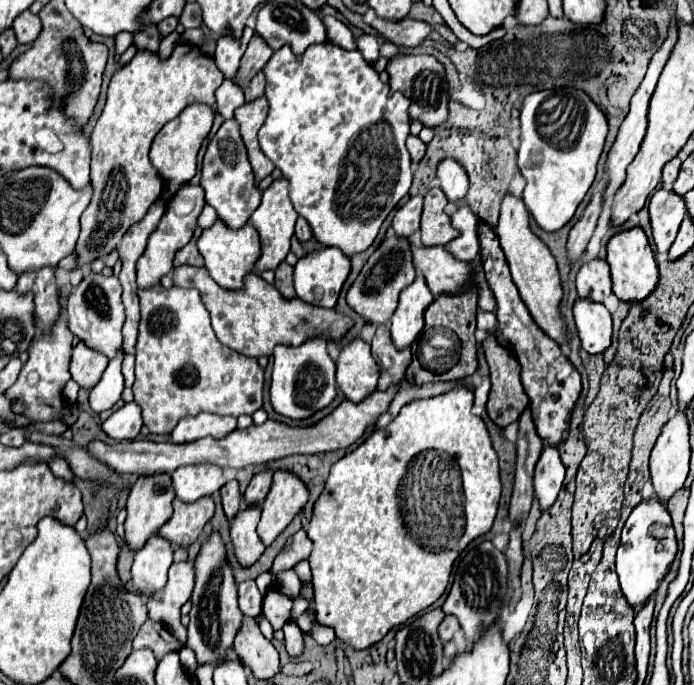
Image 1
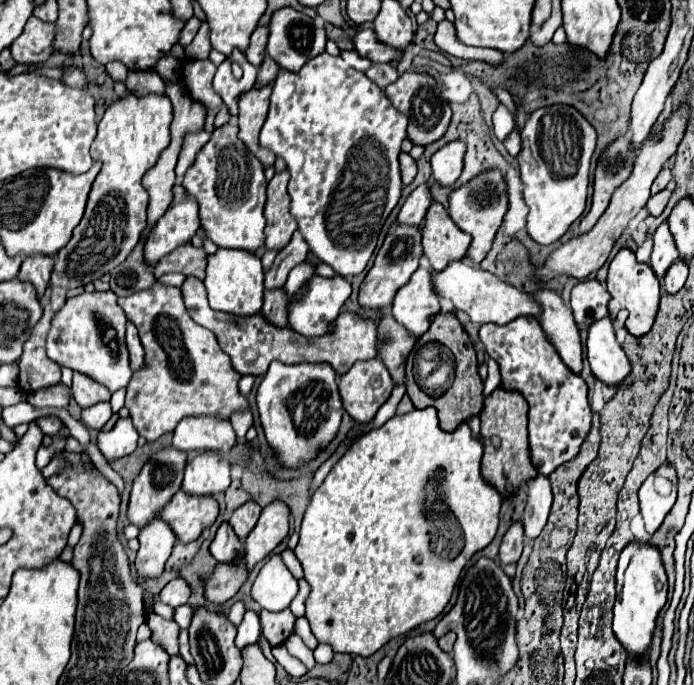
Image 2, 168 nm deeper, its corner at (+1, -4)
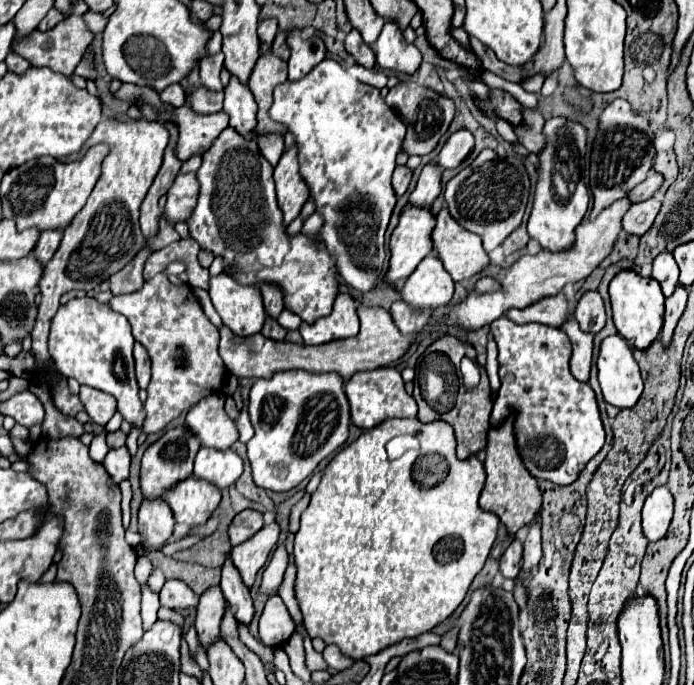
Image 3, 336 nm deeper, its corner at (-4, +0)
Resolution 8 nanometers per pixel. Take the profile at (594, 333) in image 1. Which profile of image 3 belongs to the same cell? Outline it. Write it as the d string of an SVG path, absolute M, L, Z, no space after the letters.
M611 334L601 342L597 368L605 402L617 408L635 406L643 392L643 380L625 338Z

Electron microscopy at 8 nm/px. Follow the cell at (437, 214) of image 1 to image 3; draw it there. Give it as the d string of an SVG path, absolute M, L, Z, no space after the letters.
M441 208L437 214L437 224L431 238L443 268L455 282L481 272L489 264L489 258L481 246L481 238L461 228L447 208Z

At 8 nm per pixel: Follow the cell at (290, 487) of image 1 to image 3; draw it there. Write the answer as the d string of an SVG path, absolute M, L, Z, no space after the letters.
M273 520L269 524L263 526L263 530L259 530L253 538L249 538L249 542L243 542L241 546L235 546L231 550L231 558L233 564L239 568L243 582L251 588L255 582L255 574L259 572L259 568L263 568L263 564L269 558L269 552L275 548L277 540L279 540L279 524Z

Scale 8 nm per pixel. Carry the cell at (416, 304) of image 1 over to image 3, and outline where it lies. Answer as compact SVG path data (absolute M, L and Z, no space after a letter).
M427 256L407 278L401 298L413 310L437 310L451 302L453 280L437 256Z

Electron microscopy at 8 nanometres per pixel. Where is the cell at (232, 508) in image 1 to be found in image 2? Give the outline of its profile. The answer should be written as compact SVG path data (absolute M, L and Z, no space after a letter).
M224 522L212 540L208 552L216 558L216 562L234 562L242 550L242 542L232 534L228 522Z

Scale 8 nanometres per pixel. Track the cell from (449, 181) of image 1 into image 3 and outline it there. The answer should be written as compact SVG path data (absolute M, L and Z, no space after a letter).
M457 130L455 134L449 136L445 146L441 148L439 166L443 170L457 168L471 150L473 150L473 134L469 130Z

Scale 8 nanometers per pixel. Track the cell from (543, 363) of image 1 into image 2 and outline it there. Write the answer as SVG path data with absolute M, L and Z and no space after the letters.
M518 318L506 326L484 324L479 338L488 356L500 366L502 388L520 392L528 402L530 460L538 474L550 476L558 466L576 458L590 432L592 412L588 406L586 382L564 366L536 318Z

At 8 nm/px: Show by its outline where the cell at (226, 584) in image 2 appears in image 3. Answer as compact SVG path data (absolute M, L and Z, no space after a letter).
M211 586L199 596L195 628L199 632L199 640L203 648L207 648L219 636L219 626L221 626L225 608L227 608L227 602L225 602L225 596L221 594L221 586Z

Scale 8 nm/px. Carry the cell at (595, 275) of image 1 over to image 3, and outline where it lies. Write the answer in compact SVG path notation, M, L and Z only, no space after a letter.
M589 290L581 296L575 308L575 320L579 322L581 330L597 334L605 326L605 304L597 290Z

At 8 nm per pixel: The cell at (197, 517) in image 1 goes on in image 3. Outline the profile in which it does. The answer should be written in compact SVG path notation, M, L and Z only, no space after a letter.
M189 476L167 494L163 494L163 498L171 506L175 522L195 528L205 524L209 516L217 510L221 502L221 492L215 486L209 486L209 482L201 482Z

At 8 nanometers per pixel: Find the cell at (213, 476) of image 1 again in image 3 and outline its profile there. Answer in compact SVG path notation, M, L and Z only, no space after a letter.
M201 448L195 458L193 476L211 482L217 488L229 488L243 472L243 462L233 450Z

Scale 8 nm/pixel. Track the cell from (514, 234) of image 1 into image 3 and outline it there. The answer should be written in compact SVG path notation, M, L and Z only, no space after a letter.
M571 316L567 322L561 324L561 330L569 336L573 344L573 356L571 356L571 374L587 382L589 380L589 368L591 368L591 358L593 358L593 334L585 334L579 326L577 320Z

